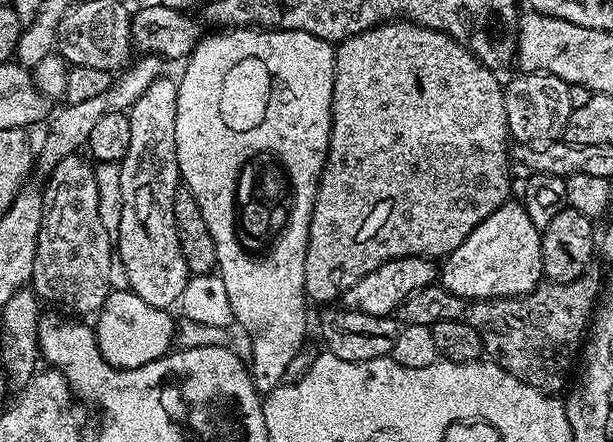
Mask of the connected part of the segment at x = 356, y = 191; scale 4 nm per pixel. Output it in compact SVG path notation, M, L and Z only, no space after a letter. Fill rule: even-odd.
M386 21L374 29L363 31L340 42L335 49L335 71L333 72L333 102L331 115L333 126L329 132L329 154L321 172L317 198L313 204L307 259L305 260L305 292L317 301L335 302L359 279L363 279L375 267L400 257L428 257L444 259L487 219L500 205L510 200L509 169L511 170L511 138L507 127L507 107L503 81L494 70L488 69L470 49L459 44L448 33L428 29L412 21Z

